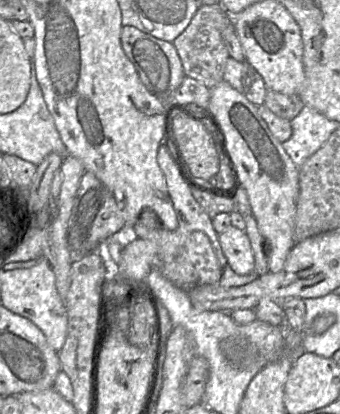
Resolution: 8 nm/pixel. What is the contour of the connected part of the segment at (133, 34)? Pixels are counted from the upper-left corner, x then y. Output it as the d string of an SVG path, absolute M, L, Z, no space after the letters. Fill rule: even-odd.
M122 26L121 45L147 90L159 99L164 109L176 103L175 91L186 75L173 43L155 38L134 26Z

